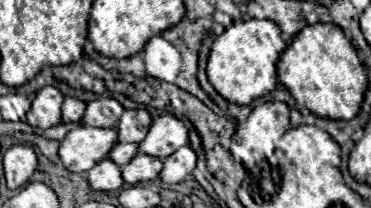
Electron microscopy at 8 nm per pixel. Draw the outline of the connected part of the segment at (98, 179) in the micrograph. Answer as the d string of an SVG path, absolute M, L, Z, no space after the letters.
M103 158L99 160L89 172L87 172L87 180L89 180L89 186L93 190L99 190L99 192L107 192L107 190L119 190L123 186L123 178L121 178L121 168L109 160L109 158Z

